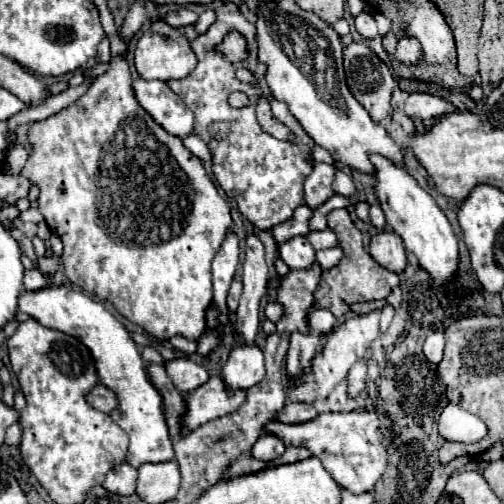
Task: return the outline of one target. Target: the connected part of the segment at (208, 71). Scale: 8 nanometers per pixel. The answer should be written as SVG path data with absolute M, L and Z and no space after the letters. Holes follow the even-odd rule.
M223 2L217 8L217 20L209 26L209 30L205 34L199 34L195 40L191 40L191 48L197 56L197 66L193 68L193 72L187 78L169 80L167 86L193 110L195 134L199 134L207 142L207 146L211 148L213 172L215 172L217 182L225 190L225 194L229 198L237 200L239 212L253 226L257 226L261 230L269 230L269 228L289 220L293 216L295 208L305 204L303 182L313 170L313 166L305 158L311 156L313 140L307 136L307 132L301 128L301 124L295 120L295 116L291 116L287 104L275 100L273 96L269 98L271 90L267 88L267 82L265 82L267 64L259 62L259 58L257 58L255 26L243 18L237 4ZM231 30L241 32L249 42L249 58L239 64L231 64L227 60L223 60L221 52L215 48L217 44L221 44L223 36ZM239 68L251 70L257 76L257 80L261 80L259 86L253 88L249 84L239 82L235 78L235 72ZM231 92L247 94L249 104L245 108L231 108L227 102ZM261 94L265 94L271 100L273 116L293 132L295 144L281 144L277 138L273 138L271 134L261 130L261 126L255 118L255 102Z

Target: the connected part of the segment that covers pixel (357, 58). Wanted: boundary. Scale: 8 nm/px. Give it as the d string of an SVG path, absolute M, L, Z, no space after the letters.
M353 42L353 44L345 46L343 58L345 58L347 86L349 86L351 94L363 104L363 108L369 112L369 116L375 122L383 120L391 112L389 100L391 100L391 94L393 94L393 88L395 88L395 78L393 78L391 70L363 42Z

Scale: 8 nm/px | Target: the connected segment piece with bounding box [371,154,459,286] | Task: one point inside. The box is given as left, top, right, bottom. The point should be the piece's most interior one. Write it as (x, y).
(411, 212)

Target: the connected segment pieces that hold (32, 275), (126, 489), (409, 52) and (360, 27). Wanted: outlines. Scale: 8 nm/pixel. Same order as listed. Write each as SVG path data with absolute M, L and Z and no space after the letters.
M27 270L23 282L25 282L25 288L29 292L37 292L37 290L43 290L49 286L49 280L39 270Z
M125 462L115 466L111 472L107 472L107 478L103 482L103 486L109 492L121 494L121 496L135 494L135 484L137 484L137 470Z
M403 36L401 40L399 40L399 44L397 44L397 58L401 60L401 62L405 62L405 64L415 64L415 62L419 62L419 58L421 58L421 54L417 54L421 50L421 44L413 38L413 42L407 38L407 36Z
M359 14L355 18L355 30L363 36L363 38L377 38L377 22L373 20L371 14Z

